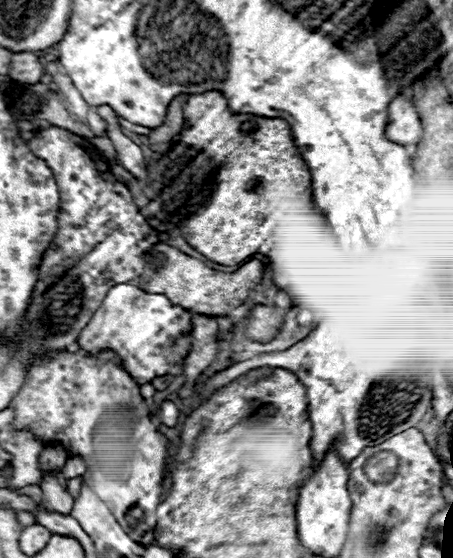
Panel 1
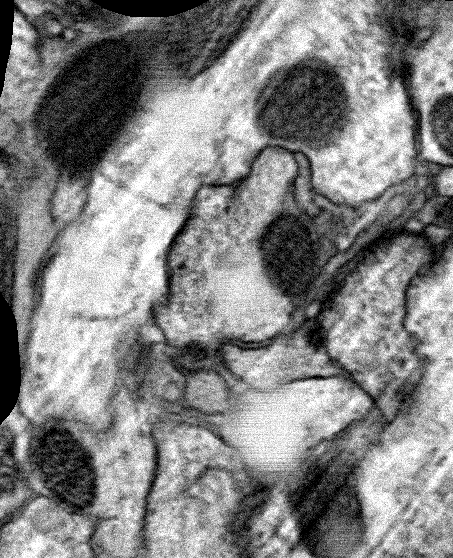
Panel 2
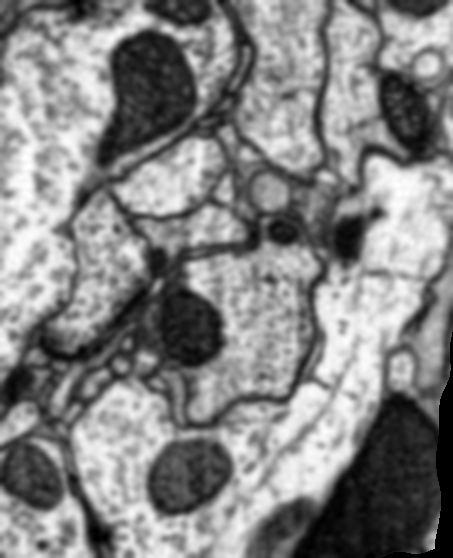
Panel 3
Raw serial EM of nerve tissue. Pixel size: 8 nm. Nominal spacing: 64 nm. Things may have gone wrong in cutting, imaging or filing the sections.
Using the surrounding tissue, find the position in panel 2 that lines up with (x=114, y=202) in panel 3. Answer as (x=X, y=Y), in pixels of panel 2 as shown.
(x=366, y=389)

